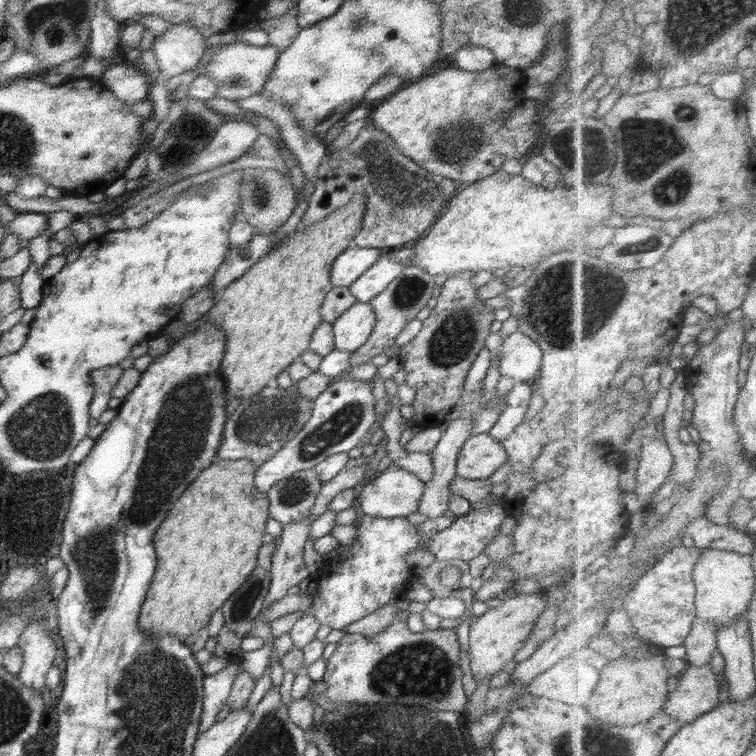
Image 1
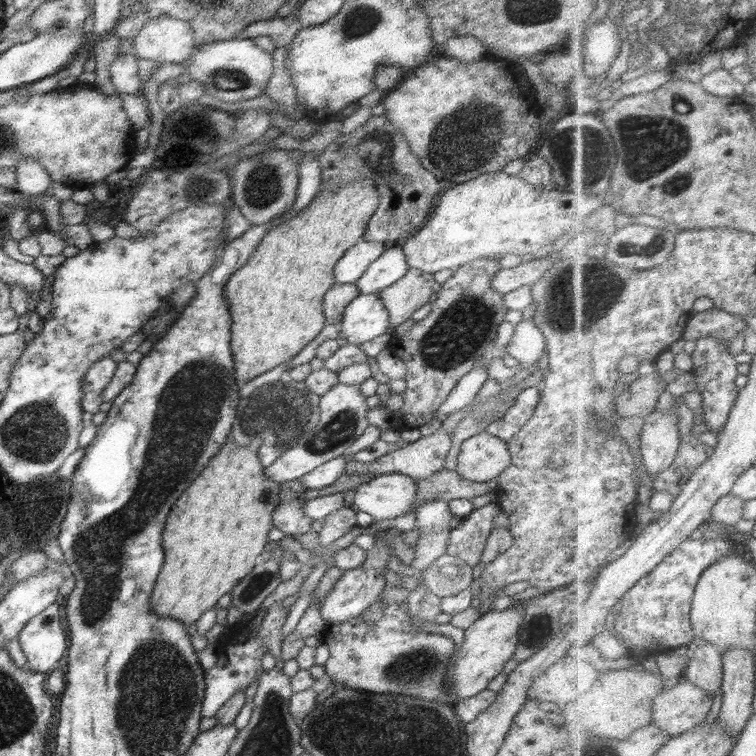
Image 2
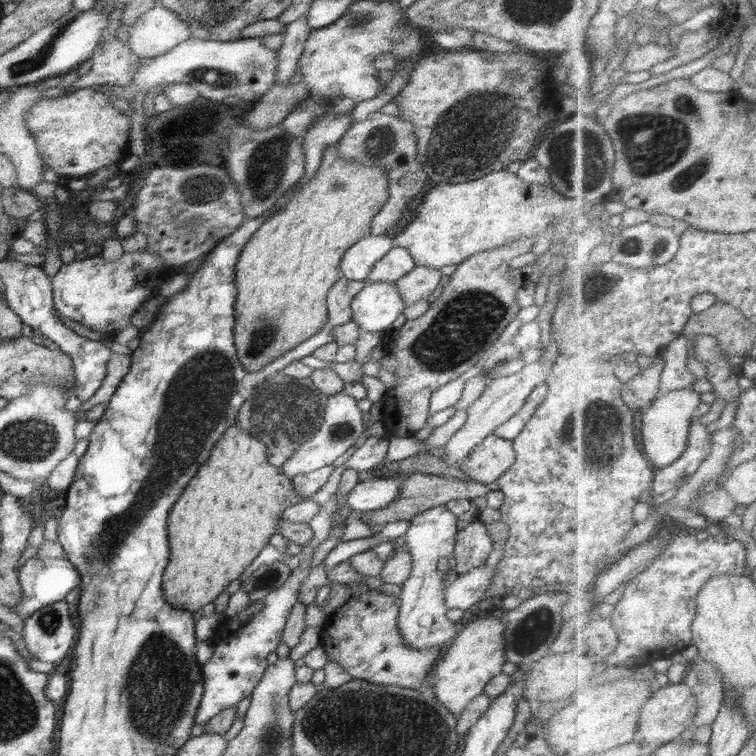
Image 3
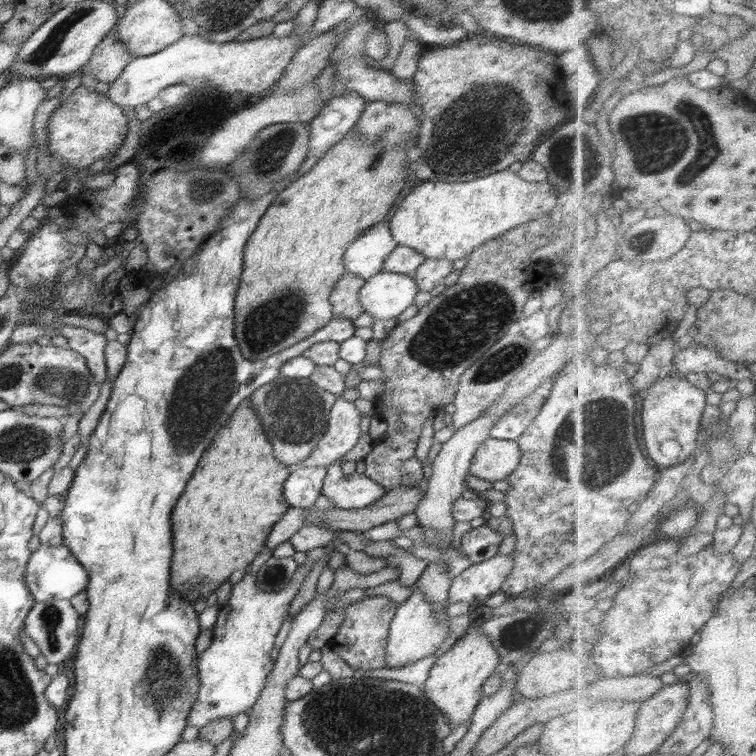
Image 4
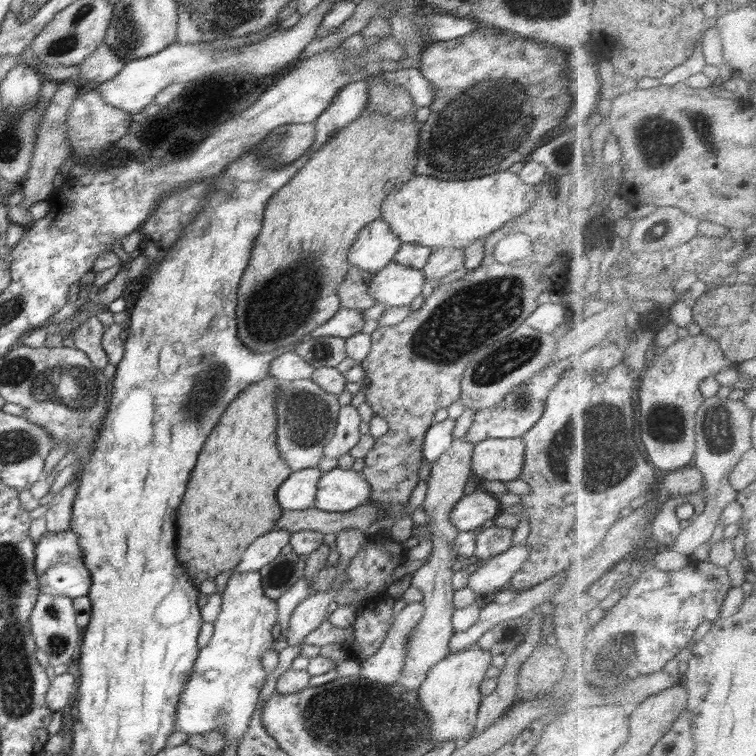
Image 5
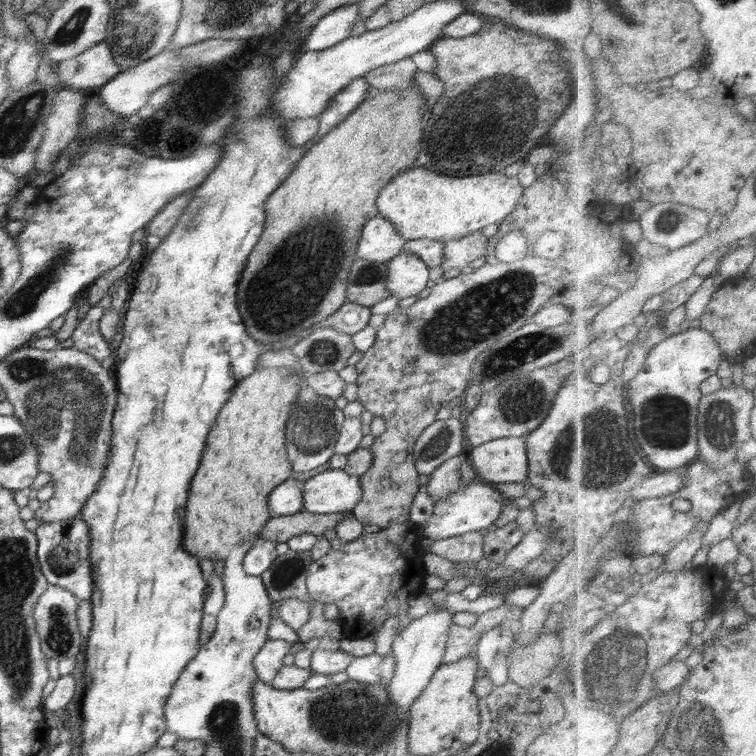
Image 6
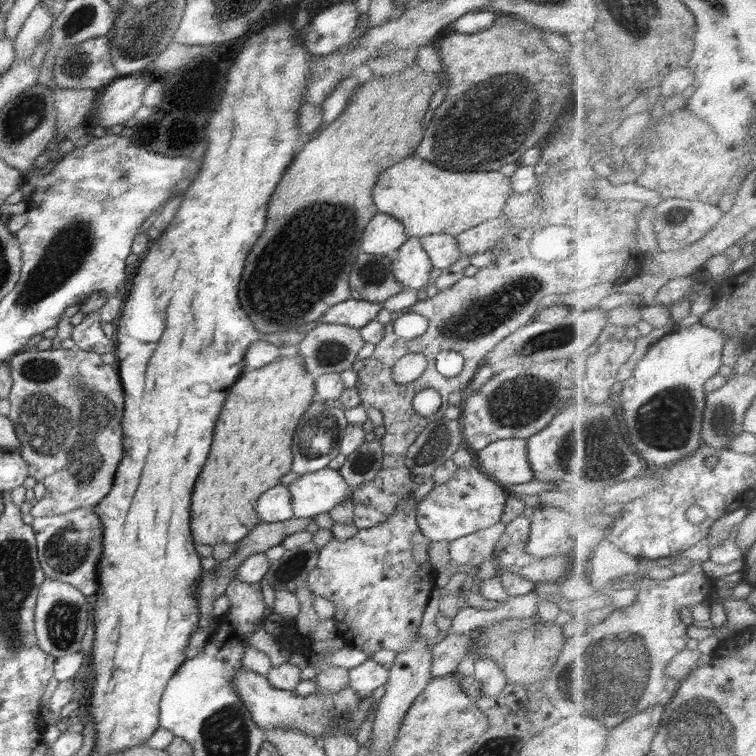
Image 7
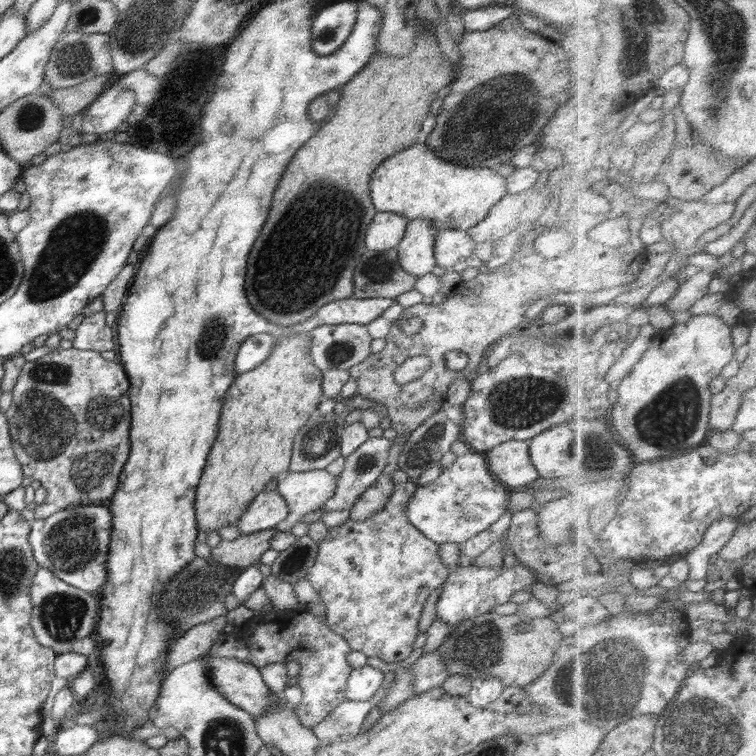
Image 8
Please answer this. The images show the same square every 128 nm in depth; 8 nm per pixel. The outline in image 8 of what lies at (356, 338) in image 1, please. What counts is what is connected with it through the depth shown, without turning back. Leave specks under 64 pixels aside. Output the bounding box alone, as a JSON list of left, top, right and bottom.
[398,219,440,277]

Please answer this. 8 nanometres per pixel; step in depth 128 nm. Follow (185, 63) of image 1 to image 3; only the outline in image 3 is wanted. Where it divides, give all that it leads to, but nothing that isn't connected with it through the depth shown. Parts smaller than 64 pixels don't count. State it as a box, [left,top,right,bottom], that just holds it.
[127,4,192,59]

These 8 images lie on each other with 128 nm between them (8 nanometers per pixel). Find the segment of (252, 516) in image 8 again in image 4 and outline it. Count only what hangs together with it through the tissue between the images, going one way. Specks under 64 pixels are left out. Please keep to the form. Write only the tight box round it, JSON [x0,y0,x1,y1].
[283,466,326,510]

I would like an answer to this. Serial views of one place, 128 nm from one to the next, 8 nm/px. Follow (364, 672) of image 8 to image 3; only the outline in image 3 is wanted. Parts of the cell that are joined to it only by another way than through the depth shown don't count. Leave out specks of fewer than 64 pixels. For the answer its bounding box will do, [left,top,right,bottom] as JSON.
[398,505,460,650]

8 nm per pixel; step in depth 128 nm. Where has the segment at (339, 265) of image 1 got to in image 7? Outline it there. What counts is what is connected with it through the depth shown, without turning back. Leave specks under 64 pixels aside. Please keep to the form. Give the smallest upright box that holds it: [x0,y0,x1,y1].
[360,213,408,256]

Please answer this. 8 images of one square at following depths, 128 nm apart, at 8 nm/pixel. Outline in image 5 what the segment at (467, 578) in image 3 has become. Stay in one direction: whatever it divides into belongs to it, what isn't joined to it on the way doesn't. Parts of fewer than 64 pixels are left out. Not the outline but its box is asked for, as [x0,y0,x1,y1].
[467,542,530,596]

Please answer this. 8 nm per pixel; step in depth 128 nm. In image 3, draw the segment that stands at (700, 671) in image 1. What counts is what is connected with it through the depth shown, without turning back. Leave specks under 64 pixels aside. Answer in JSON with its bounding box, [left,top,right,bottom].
[637,682,702,749]

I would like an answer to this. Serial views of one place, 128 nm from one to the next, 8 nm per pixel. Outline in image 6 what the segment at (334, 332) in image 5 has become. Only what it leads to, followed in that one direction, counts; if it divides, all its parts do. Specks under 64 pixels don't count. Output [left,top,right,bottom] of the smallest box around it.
[307,301,372,335]

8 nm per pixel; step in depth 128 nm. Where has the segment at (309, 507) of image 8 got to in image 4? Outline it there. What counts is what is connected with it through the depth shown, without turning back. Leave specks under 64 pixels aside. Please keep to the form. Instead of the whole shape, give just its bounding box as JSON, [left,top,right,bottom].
[321,462,386,510]

